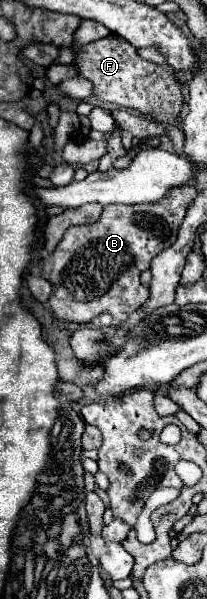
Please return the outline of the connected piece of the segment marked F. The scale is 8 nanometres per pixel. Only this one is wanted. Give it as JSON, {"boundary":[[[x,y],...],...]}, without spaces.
{"boundary":[[[109,35],[101,41],[85,45],[79,51],[75,65],[79,67],[81,75],[95,85],[93,97],[97,97],[99,101],[117,103],[119,107],[135,109],[143,115],[151,115],[172,125],[176,124],[178,114],[184,108],[185,73],[143,59],[127,39],[121,39],[117,35]]]}

